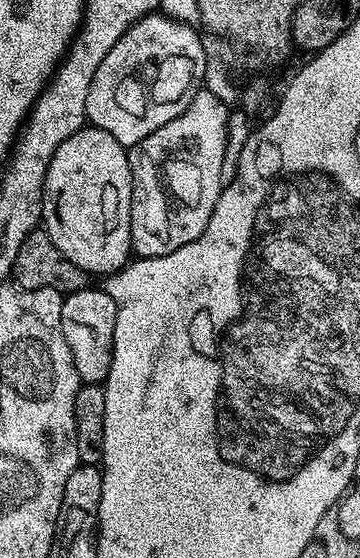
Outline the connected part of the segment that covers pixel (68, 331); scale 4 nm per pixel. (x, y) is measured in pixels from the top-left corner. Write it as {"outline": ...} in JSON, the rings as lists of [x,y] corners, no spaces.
{"outline":[[[86,288],[73,294],[64,295],[61,304],[61,331],[71,348],[75,368],[82,383],[101,384],[111,372],[113,359],[113,337],[115,336],[115,316],[117,305],[108,289],[93,290]]]}

